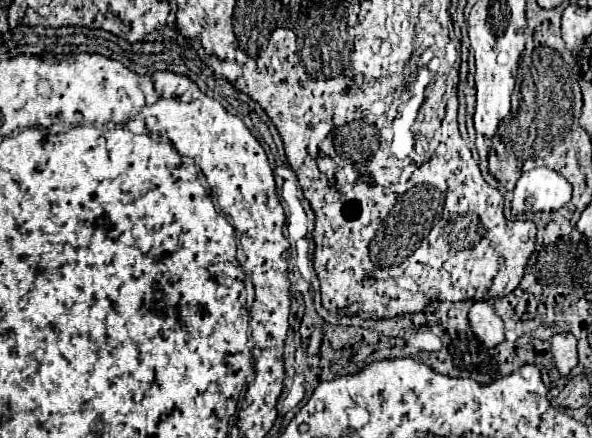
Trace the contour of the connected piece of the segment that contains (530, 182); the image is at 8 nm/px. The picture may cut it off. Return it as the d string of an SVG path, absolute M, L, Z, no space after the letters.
M536 167L524 173L514 189L512 215L556 211L572 197L572 185L548 167Z

